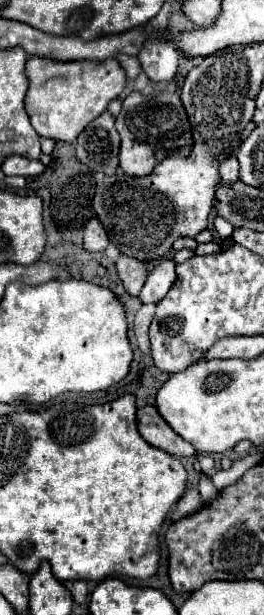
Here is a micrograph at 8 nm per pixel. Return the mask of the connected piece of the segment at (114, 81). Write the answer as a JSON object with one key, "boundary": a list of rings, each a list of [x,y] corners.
{"boundary":[[[31,56],[25,66],[29,78],[29,92],[25,96],[25,110],[31,118],[31,124],[39,136],[47,136],[53,140],[75,142],[81,130],[103,114],[111,100],[115,100],[125,84],[127,76],[121,64],[115,58],[107,58],[103,62],[93,60],[69,60],[45,64],[43,56]]]}

